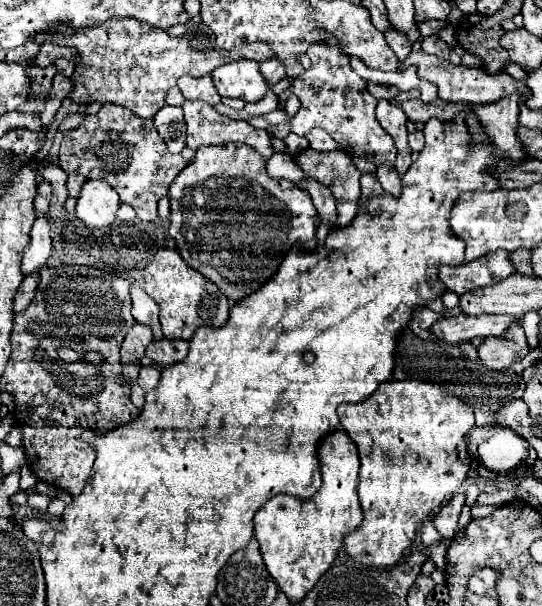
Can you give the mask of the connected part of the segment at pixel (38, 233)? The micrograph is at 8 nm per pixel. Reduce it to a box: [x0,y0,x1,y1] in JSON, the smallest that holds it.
[20,215,52,277]

